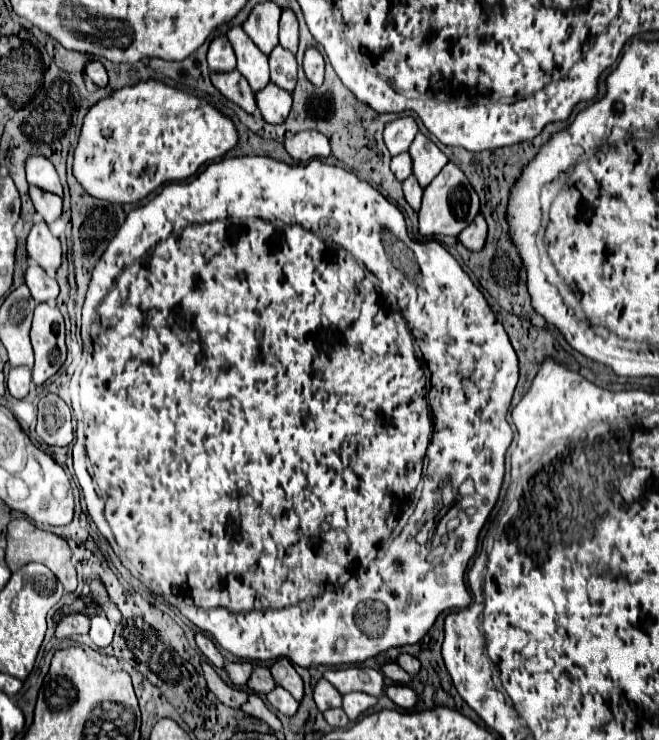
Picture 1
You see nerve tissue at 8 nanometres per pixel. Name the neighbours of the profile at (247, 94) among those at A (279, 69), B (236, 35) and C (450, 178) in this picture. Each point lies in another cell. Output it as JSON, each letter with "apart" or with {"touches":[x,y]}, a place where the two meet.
{"A":"apart","B":{"touches":[246,80]},"C":"apart"}

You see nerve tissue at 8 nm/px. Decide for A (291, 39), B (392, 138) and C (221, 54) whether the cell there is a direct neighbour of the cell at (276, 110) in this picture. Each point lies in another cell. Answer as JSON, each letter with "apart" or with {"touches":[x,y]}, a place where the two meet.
{"A":"apart","B":"apart","C":"apart"}

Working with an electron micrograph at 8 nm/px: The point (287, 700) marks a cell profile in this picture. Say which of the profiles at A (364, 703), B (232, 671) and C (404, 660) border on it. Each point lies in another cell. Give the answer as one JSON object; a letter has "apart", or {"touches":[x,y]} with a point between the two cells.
{"A":"apart","B":"apart","C":"apart"}

